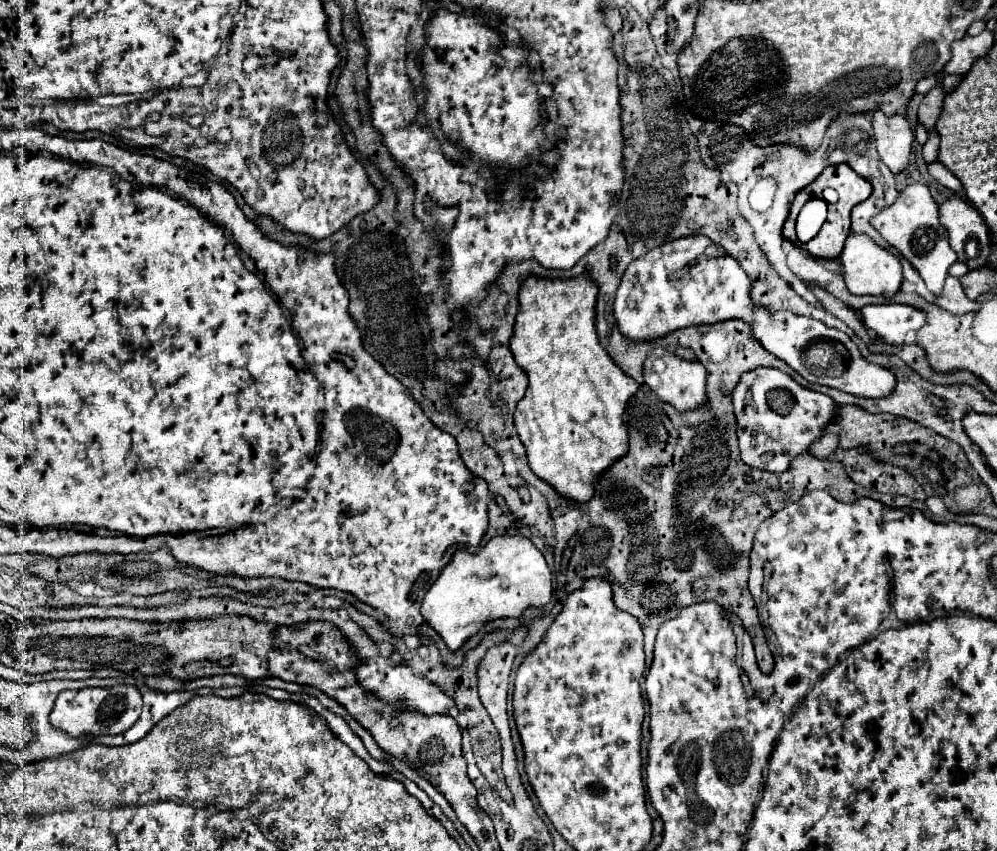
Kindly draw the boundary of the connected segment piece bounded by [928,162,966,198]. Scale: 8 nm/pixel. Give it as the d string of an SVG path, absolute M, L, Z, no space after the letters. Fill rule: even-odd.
M940 162L928 164L928 174L930 174L934 180L938 180L942 186L946 186L946 188L958 192L962 198L966 198L966 194L964 194L964 190L962 190L962 184L960 184L954 176L950 176L950 172L948 172Z

